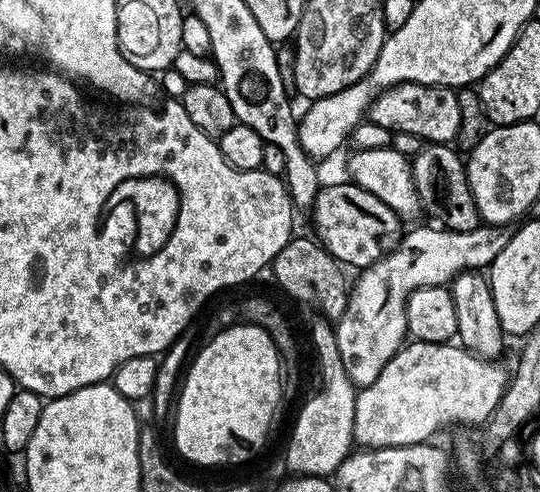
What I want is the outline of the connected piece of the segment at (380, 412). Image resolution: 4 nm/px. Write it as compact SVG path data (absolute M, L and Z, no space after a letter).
M409 340L382 367L382 375L357 392L355 444L366 449L423 445L448 424L483 426L501 404L510 380L509 368L500 363L477 357L456 343Z

